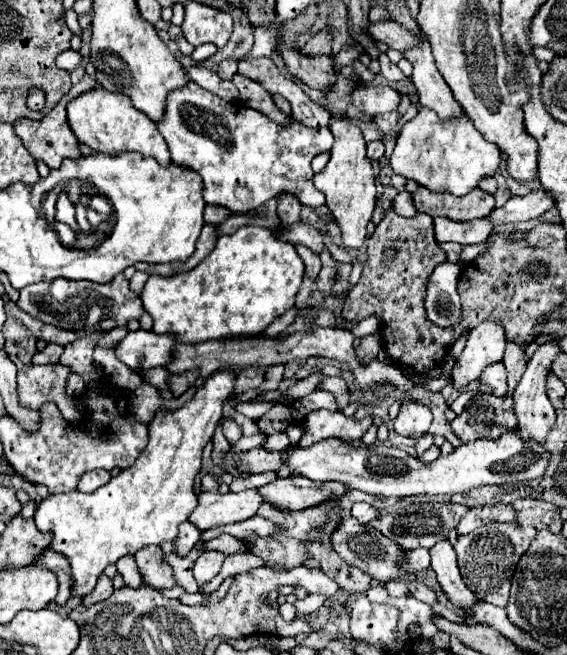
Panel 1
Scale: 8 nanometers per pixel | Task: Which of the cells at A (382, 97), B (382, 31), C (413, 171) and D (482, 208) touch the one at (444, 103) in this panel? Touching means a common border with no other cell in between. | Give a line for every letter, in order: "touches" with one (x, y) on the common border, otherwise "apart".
A: apart
B: touches (412, 46)
C: touches (439, 115)
D: apart

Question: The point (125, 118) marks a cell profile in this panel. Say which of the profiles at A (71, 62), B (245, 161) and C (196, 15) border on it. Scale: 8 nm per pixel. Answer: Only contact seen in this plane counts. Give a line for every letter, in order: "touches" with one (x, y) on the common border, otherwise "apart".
A: apart
B: touches (164, 141)
C: apart

